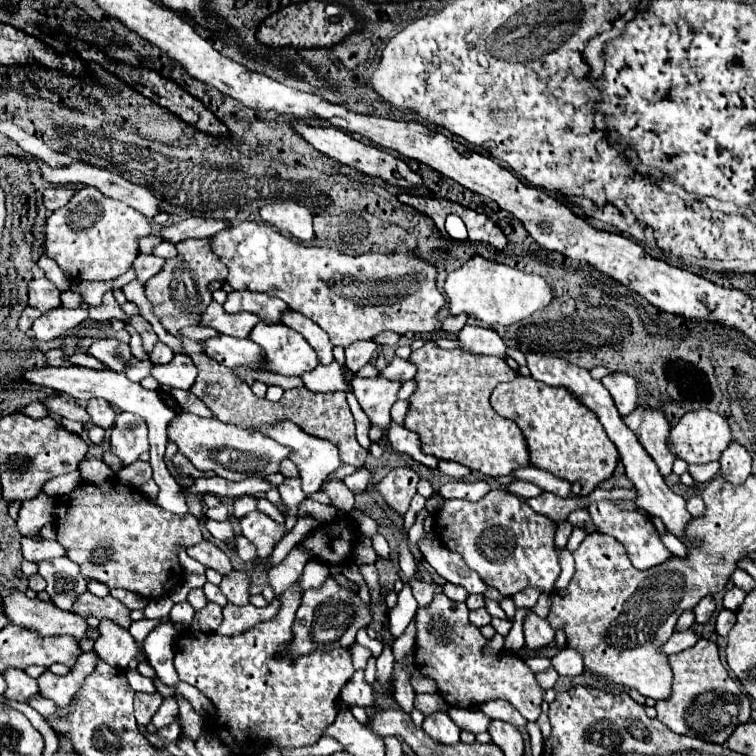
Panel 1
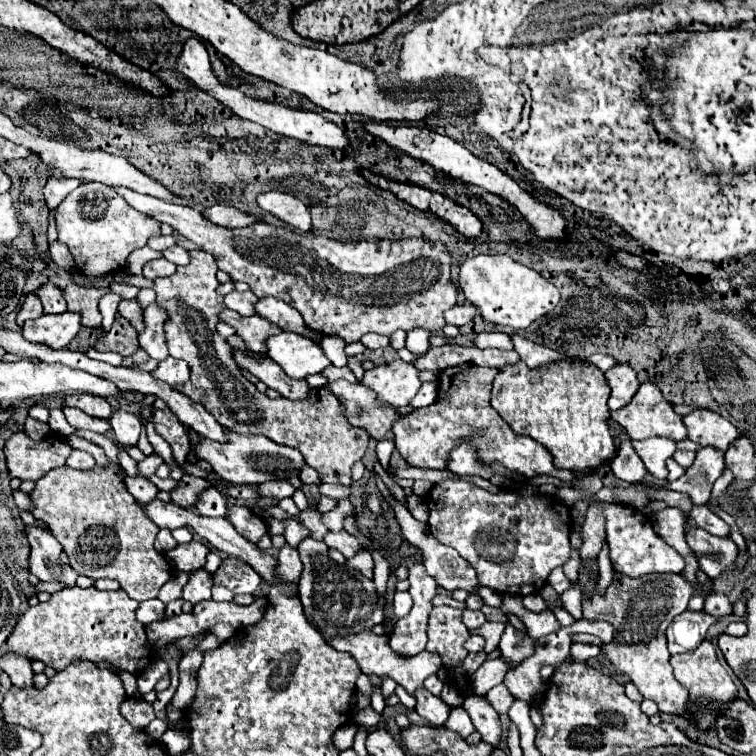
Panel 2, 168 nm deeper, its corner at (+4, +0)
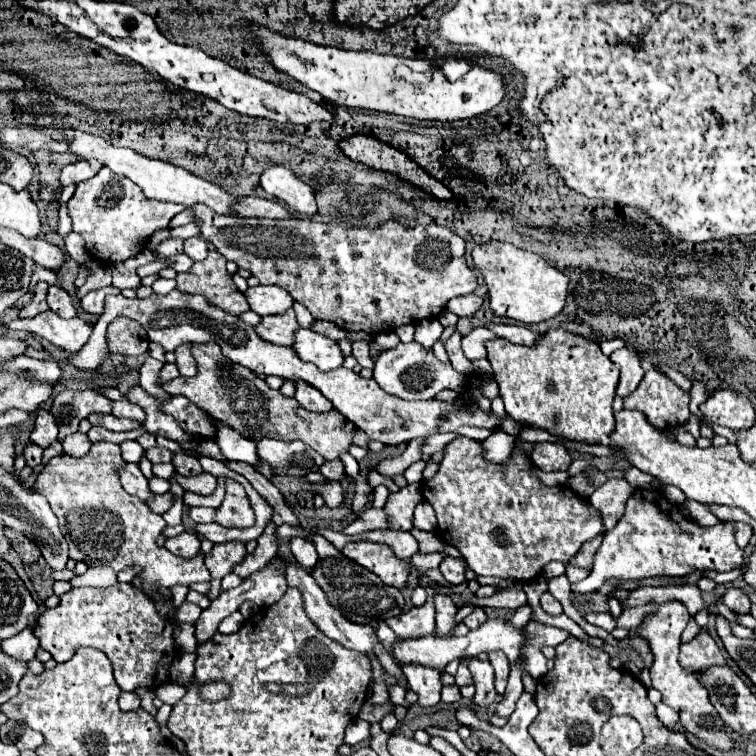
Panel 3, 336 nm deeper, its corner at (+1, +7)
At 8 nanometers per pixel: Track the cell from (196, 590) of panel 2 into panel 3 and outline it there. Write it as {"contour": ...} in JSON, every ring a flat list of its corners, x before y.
{"contour":[[224,542,224,544,214,544,214,550,204,556,204,564,212,576,210,580,210,592,206,592,206,598,214,600,222,592,220,580,226,576,234,564,238,564,246,556,246,546,242,542]]}

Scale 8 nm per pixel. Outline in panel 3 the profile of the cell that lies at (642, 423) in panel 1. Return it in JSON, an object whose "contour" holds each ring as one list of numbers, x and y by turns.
{"contour":[[648,370,640,386,624,398,626,410,638,410,658,430,682,426,690,416,690,394,682,392,668,376]]}

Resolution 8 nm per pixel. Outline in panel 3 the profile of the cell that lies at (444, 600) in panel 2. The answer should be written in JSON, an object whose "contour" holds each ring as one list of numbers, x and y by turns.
{"contour":[[512,586,512,588,506,588,498,591,491,597,478,598,473,596,468,600,468,602,483,608,491,607,516,610,527,603,527,595,522,588]]}

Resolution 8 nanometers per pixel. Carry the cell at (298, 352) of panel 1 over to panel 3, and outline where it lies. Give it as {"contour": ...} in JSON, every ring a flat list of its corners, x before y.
{"contour":[[298,328,294,334,294,352,306,362,312,362,316,368,322,370,334,370,342,364,344,356,338,348,338,344,314,330]]}

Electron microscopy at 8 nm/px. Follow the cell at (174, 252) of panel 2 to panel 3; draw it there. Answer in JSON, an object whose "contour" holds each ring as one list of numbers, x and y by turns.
{"contour":[[200,236,188,238,184,240,184,254,190,256,192,260,204,260,208,254,208,244]]}

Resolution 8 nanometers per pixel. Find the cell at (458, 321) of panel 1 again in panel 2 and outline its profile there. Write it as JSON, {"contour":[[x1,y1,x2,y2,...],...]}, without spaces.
{"contour":[[471,303,455,305,453,309,449,309,449,311,445,313,445,321,447,321,447,323,451,323,451,325,461,327,461,325,469,323,469,321,475,317,475,313,477,313,477,307,475,307,475,305,471,305]]}

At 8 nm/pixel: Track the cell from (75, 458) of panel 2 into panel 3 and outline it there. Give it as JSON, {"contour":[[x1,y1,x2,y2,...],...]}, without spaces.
{"contour":[[80,432,70,434,62,444,64,444,64,446,62,446,64,452,70,454,70,456,74,456,74,458,82,458,84,452,90,450,90,446,92,446,90,440,88,440,88,436,86,436,86,434,80,434]]}

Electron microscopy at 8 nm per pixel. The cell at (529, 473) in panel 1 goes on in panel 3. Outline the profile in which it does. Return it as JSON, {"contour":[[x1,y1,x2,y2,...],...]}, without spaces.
{"contour":[[638,489,628,498,626,512,618,524,604,534,602,546,594,556,594,568,590,576,572,586,574,594,596,592,608,580,640,580,648,576,686,576,694,570,728,572,742,566,744,550,734,540,734,528,730,524,716,524,702,528,683,515,656,489]]}

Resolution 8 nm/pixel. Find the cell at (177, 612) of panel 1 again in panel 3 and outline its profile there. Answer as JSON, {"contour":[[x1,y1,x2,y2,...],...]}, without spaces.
{"contour":[[184,602,184,604,176,610,176,618,178,618,178,620,184,620,184,622,188,622,188,624,194,624,194,622,200,618,200,612,202,612,200,606]]}

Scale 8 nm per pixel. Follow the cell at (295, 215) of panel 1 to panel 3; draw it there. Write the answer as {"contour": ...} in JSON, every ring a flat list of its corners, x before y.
{"contour":[[272,166,260,176,260,184,266,194,274,196,276,200,284,202,298,214,314,216,316,214,316,200,314,190,298,180,288,168]]}

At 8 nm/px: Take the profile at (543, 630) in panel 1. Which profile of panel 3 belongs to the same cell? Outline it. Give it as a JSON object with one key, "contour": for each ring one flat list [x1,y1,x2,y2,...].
{"contour":[[544,592,542,594,542,610,550,616,560,616,562,614,562,606,560,602,550,594,550,592]]}

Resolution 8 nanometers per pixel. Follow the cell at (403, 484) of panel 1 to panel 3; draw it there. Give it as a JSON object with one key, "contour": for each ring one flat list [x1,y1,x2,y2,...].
{"contour":[[428,584,428,598,422,606,412,606,410,610,386,620,398,638,422,638,434,632,434,592,440,592,440,588]]}

